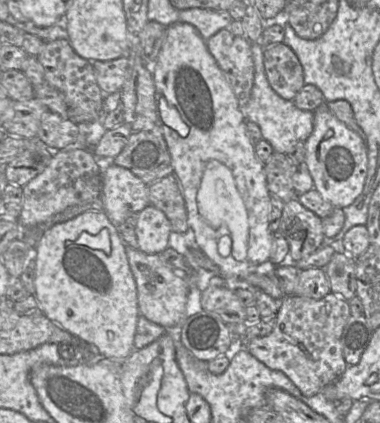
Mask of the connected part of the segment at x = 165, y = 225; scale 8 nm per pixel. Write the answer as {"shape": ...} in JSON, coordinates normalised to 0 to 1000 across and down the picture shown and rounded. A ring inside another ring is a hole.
{"shape":[[[389,482],[355,518],[363,589],[384,600],[421,600],[442,586],[450,532],[437,508]]]}

